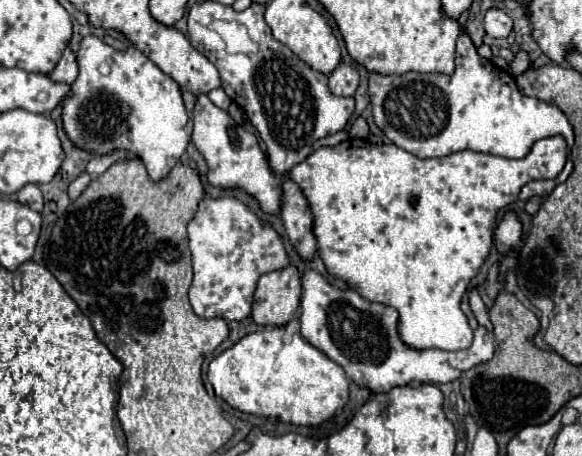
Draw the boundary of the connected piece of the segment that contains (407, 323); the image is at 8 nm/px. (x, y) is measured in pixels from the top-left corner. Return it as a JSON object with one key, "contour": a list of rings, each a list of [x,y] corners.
{"contour":[[[552,136],[552,138],[544,138],[538,140],[530,154],[520,158],[520,160],[510,160],[510,158],[502,158],[502,156],[492,156],[492,154],[482,154],[482,152],[474,152],[474,150],[462,150],[444,158],[430,158],[430,160],[420,160],[414,154],[398,148],[396,144],[370,144],[368,140],[358,140],[358,138],[350,138],[338,146],[322,146],[318,150],[314,150],[304,162],[296,164],[290,172],[288,178],[294,180],[302,194],[308,200],[310,212],[314,216],[314,224],[312,224],[312,232],[316,236],[318,242],[318,256],[322,258],[328,274],[342,278],[348,288],[352,288],[354,292],[360,292],[360,296],[364,296],[366,300],[378,302],[378,304],[388,304],[392,308],[398,310],[398,332],[400,332],[400,340],[404,340],[406,346],[416,348],[416,350],[426,350],[426,348],[438,348],[438,350],[464,350],[472,344],[472,328],[468,324],[466,314],[460,310],[460,300],[468,290],[470,280],[480,272],[490,248],[492,248],[492,232],[496,226],[496,216],[498,210],[502,210],[504,206],[512,204],[514,200],[518,200],[518,192],[524,184],[538,180],[538,178],[556,178],[562,168],[566,164],[566,140],[562,136]]]}

